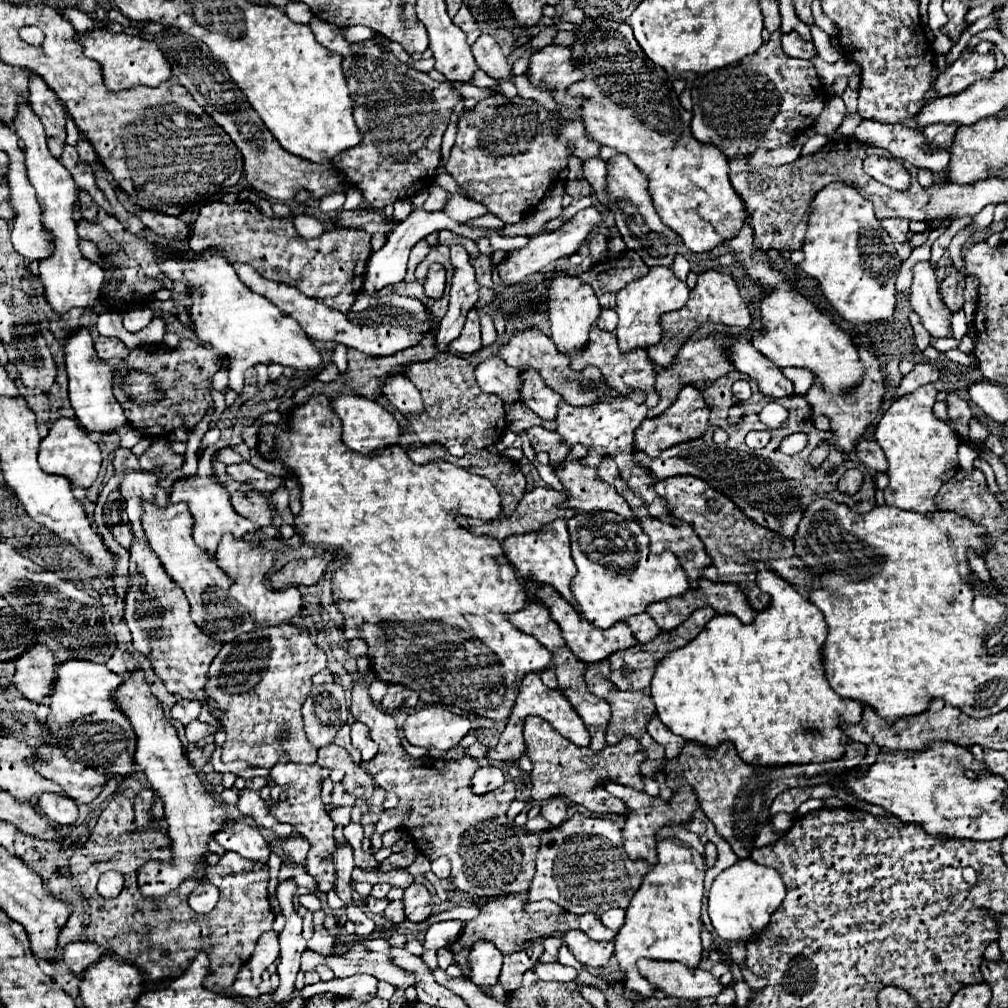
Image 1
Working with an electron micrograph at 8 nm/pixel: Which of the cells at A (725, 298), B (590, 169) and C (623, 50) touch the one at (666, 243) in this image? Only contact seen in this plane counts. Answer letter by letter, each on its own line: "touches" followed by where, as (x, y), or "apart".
A: apart
B: touches (605, 179)
C: touches (650, 196)

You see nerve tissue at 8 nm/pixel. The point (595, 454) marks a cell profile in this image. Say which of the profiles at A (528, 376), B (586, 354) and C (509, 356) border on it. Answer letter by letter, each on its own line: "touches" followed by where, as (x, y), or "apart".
A: touches (556, 408)
B: touches (623, 392)
C: touches (585, 389)

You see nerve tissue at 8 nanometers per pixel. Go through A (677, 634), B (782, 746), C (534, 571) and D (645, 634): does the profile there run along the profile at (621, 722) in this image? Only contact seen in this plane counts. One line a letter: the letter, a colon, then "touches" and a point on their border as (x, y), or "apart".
A: touches (631, 691)
B: touches (652, 700)
C: apart
D: apart

